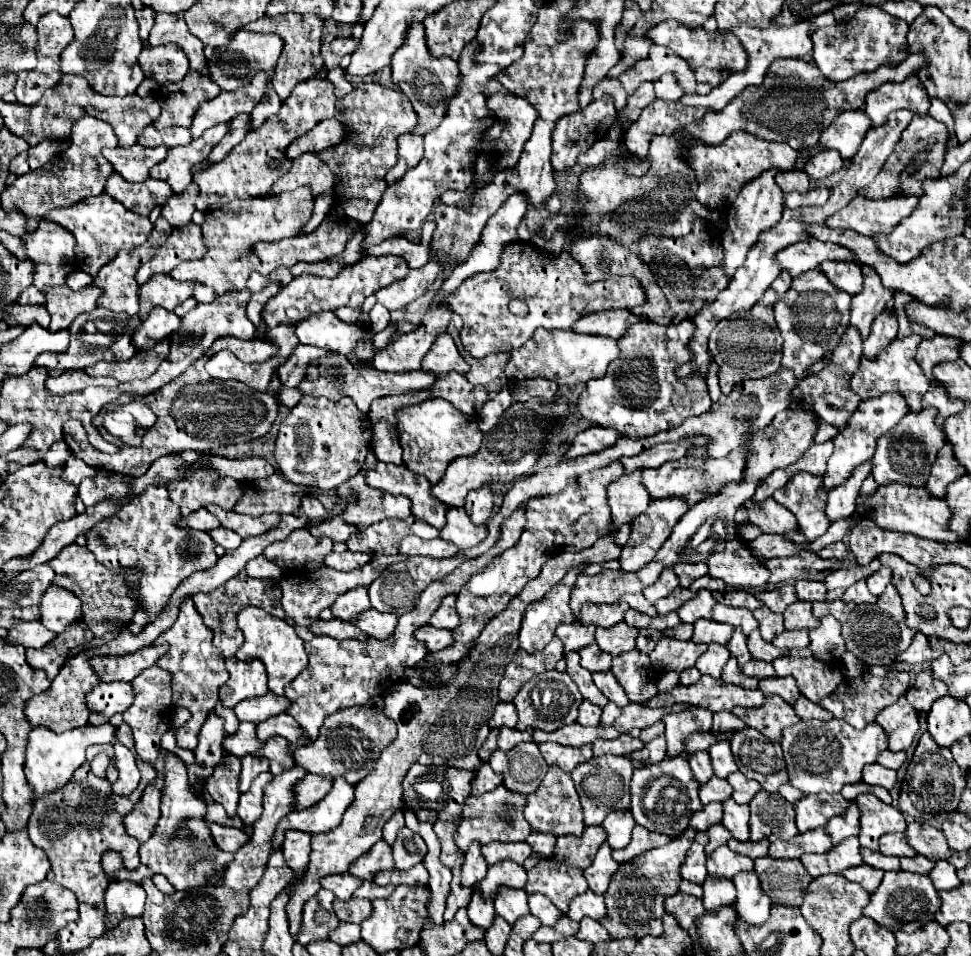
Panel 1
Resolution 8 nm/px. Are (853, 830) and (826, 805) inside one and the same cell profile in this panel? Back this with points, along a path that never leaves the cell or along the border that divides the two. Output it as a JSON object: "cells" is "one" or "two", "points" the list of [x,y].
{"cells":"two","points":[[824,827],[829,823],[829,820],[832,820],[835,816],[840,816],[842,813],[845,813],[845,810],[849,805],[849,801]]}

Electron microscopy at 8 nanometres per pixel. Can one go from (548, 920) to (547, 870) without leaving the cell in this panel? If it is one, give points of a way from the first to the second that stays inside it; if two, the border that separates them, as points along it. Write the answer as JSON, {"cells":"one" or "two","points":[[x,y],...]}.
{"cells":"two","points":[[528,895],[538,894],[547,896],[563,912],[563,915]]}

